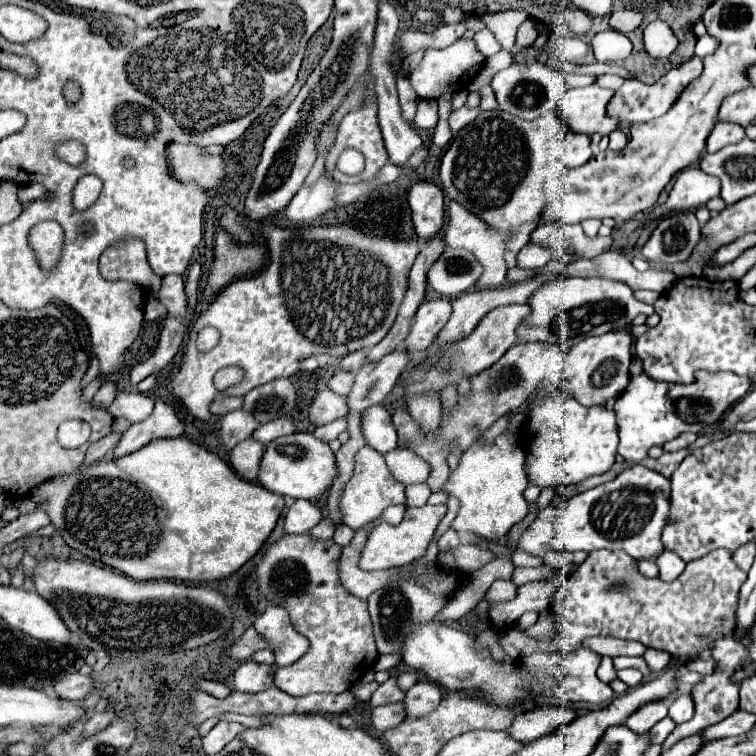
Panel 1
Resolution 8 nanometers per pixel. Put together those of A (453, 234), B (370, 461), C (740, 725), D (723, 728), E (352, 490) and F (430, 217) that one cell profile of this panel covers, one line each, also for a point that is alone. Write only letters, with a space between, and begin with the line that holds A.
A
B E
C D
F

